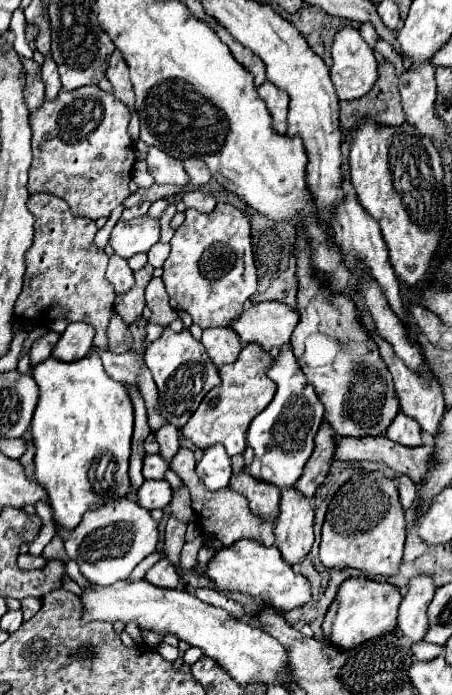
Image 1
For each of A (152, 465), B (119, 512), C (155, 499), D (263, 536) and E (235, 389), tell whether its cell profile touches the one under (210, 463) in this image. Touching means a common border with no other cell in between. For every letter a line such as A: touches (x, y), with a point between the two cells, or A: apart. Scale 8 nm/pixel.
A: apart
B: apart
C: apart
D: touches (205, 484)
E: touches (219, 443)

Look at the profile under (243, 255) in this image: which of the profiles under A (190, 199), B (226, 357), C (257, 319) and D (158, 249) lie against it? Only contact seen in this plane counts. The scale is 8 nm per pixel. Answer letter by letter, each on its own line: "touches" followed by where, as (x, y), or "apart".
A: touches (202, 211)
B: touches (215, 326)
C: touches (239, 315)
D: touches (168, 255)

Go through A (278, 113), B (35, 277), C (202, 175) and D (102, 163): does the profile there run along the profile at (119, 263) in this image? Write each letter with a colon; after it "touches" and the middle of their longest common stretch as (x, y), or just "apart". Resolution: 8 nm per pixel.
A: apart
B: touches (107, 280)
C: apart
D: apart

